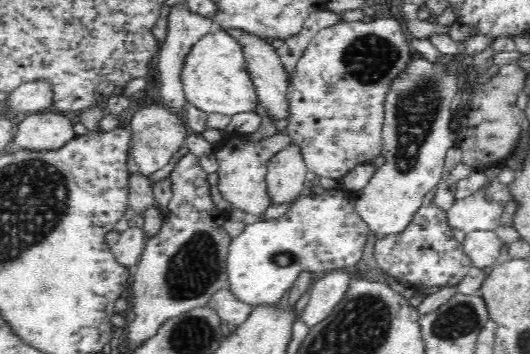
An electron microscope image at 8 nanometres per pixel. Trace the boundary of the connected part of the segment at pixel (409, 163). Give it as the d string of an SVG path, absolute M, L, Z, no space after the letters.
M413 50L403 69L389 80L381 102L383 110L381 147L377 154L384 160L382 164L378 163L378 166L374 166L375 169L368 182L354 192L355 209L376 238L386 233L401 231L414 212L423 206L424 195L434 190L441 180L446 150L456 142L455 133L450 131L449 126L453 117L450 114L452 99L457 94L458 74L460 74L460 66L456 62L450 62L449 59L446 62L444 60L430 62L420 52Z

